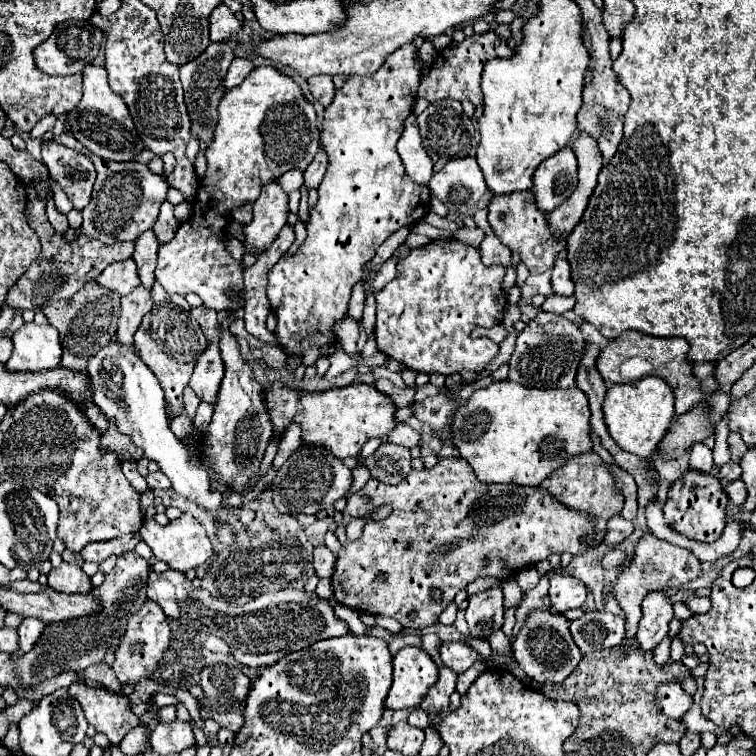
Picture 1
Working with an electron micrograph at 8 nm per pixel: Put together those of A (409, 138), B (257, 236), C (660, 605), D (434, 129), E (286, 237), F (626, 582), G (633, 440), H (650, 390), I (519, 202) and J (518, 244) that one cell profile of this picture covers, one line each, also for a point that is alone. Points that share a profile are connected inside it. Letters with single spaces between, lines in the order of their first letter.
A
B
C
D
E
F
G H
I J

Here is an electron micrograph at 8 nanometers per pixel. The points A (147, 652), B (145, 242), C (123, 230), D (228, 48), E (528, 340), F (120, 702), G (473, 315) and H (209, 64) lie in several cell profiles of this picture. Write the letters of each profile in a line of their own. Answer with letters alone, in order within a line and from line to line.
A
B
C
D H
E
F
G

